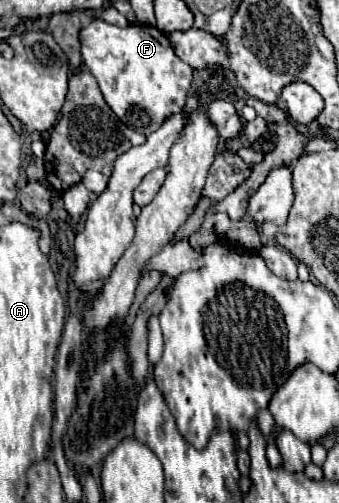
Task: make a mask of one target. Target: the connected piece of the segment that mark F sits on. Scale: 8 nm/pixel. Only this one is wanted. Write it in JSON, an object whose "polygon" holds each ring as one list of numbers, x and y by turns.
{"polygon":[[93,20,81,30,81,56,95,76,105,102,131,130,149,136,159,130,163,120,181,112,191,88,193,68,177,58,169,38,157,28,141,24,119,28,105,20]]}

